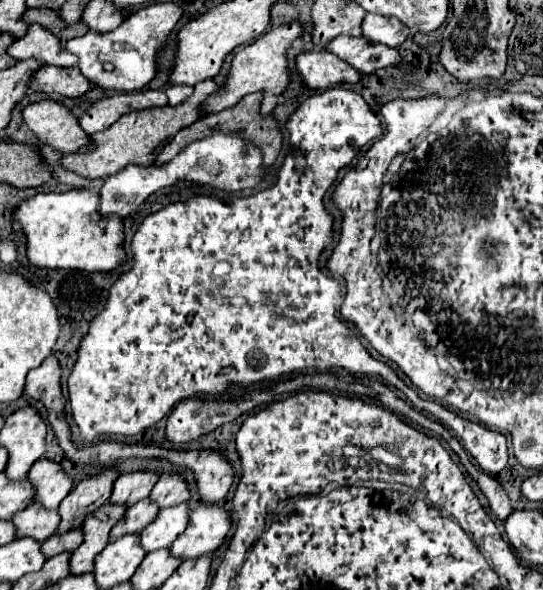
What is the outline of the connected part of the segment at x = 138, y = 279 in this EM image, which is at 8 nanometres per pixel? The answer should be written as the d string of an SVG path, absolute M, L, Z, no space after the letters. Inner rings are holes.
M334 87L334 89L326 89L324 93L314 93L312 97L308 97L300 107L298 111L290 117L288 121L288 133L290 133L290 143L292 147L300 147L296 149L292 155L286 157L280 173L278 173L278 181L270 187L270 189L264 189L256 195L250 195L250 197L232 197L228 201L222 201L222 199L212 199L212 197L192 197L188 201L180 201L180 203L172 203L168 207L162 207L160 211L148 215L140 229L136 231L134 239L132 239L132 269L122 273L120 279L112 285L110 289L110 297L108 297L108 303L104 307L104 311L100 315L94 317L92 325L90 325L90 331L88 335L82 339L80 343L80 351L78 351L78 361L74 365L74 371L72 375L68 377L68 397L70 397L70 407L72 407L72 415L74 415L74 421L78 423L80 427L80 435L84 441L92 443L100 437L110 437L110 435L118 435L118 437L136 437L140 431L152 427L154 423L158 423L164 415L168 415L168 411L180 403L182 399L188 399L188 397L194 397L196 393L206 393L206 395L226 395L230 385L254 385L258 381L264 381L264 379L278 379L282 375L292 375L292 373L298 373L300 369L314 369L314 371L328 371L328 369L346 369L348 373L352 375L378 375L382 377L388 385L400 389L404 395L408 395L410 403L420 409L420 411L428 411L432 417L436 417L436 421L440 421L442 425L446 425L448 429L452 429L456 433L456 437L464 443L464 447L470 451L470 455L478 461L478 465L486 471L486 473L500 473L506 463L508 463L508 445L506 445L506 437L500 433L500 431L492 431L492 429L486 429L482 427L480 423L476 421L468 421L468 419L462 419L458 417L456 413L448 411L444 405L440 405L438 401L434 399L422 399L414 389L410 389L398 375L392 367L388 367L384 361L380 359L374 359L366 349L364 345L360 343L360 339L336 317L336 307L343 301L343 289L342 285L338 281L334 281L332 277L324 275L318 267L318 261L320 261L320 255L322 251L326 249L326 245L332 243L332 231L334 231L334 217L328 213L328 209L324 207L324 195L326 195L326 189L330 189L330 185L336 181L336 175L342 167L350 165L350 161L356 157L356 153L360 151L360 147L364 147L368 141L374 141L376 137L382 135L382 127L380 127L380 121L378 117L372 113L370 105L364 101L362 95L354 93L354 91L348 91L348 89L340 89L340 87ZM188 297L210 297L212 299L212 305L216 305L216 313L200 313L200 308L194 308L198 310L196 312L188 312L188 305L194 306L194 304L188 304Z

